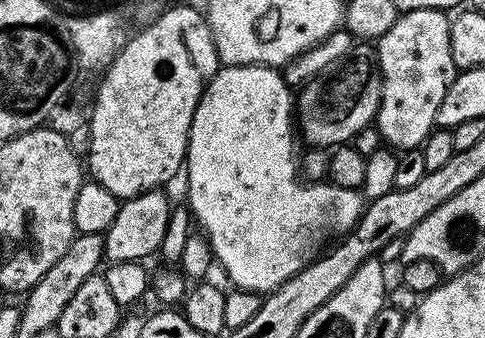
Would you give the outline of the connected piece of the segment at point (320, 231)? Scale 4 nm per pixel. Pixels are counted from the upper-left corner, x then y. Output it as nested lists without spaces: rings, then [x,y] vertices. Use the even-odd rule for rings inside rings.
[[[222,66],[214,72],[213,78],[206,82],[205,91],[201,95],[201,100],[197,102],[197,108],[193,114],[191,129],[189,130],[189,148],[185,151],[185,166],[183,168],[183,179],[189,182],[187,206],[192,215],[192,222],[197,227],[198,225],[202,227],[198,228],[208,240],[212,258],[218,264],[221,262],[222,269],[229,274],[229,279],[233,282],[232,286],[242,291],[256,291],[258,293],[274,291],[276,287],[283,285],[291,277],[295,277],[295,273],[299,273],[307,264],[318,258],[322,254],[323,248],[330,242],[328,239],[332,235],[344,236],[357,226],[357,221],[361,218],[363,202],[361,203],[362,192],[360,190],[343,189],[328,181],[302,180],[299,174],[299,150],[297,151],[298,140],[295,138],[294,123],[294,92],[285,83],[282,72],[276,67],[268,66]]]

